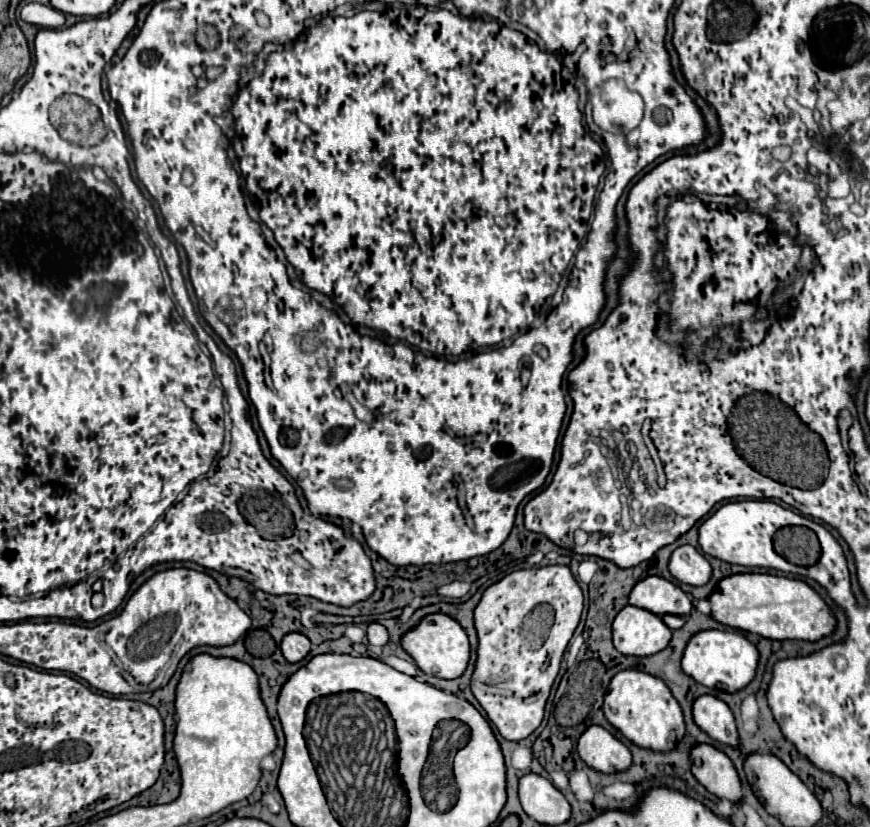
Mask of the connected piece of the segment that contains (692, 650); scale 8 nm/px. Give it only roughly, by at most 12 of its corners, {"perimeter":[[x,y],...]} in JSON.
{"perimeter":[[732,630],[690,638],[682,670],[724,692],[744,688],[758,650]]}

